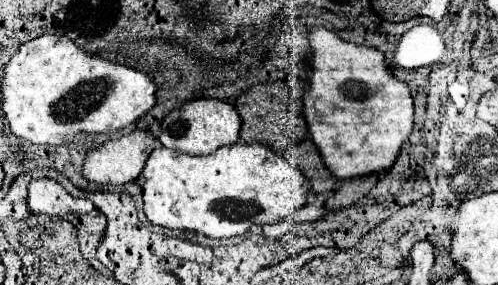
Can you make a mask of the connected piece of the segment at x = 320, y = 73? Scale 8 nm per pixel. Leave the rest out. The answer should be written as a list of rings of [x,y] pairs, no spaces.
[[[322,25],[308,29],[308,43],[310,71],[302,115],[326,167],[340,181],[374,171],[384,173],[412,133],[414,107],[408,85],[390,73],[378,49],[346,43]]]

